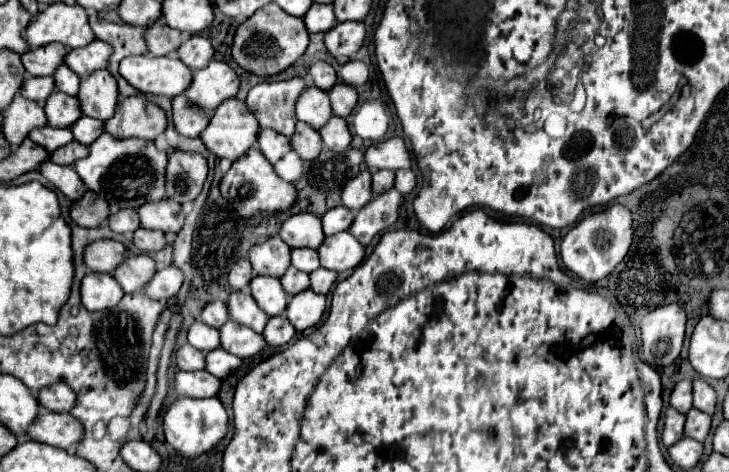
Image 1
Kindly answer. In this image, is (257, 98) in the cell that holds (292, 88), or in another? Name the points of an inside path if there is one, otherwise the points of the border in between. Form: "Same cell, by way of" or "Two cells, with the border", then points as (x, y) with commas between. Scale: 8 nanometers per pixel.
Same cell, by way of (257, 92)

